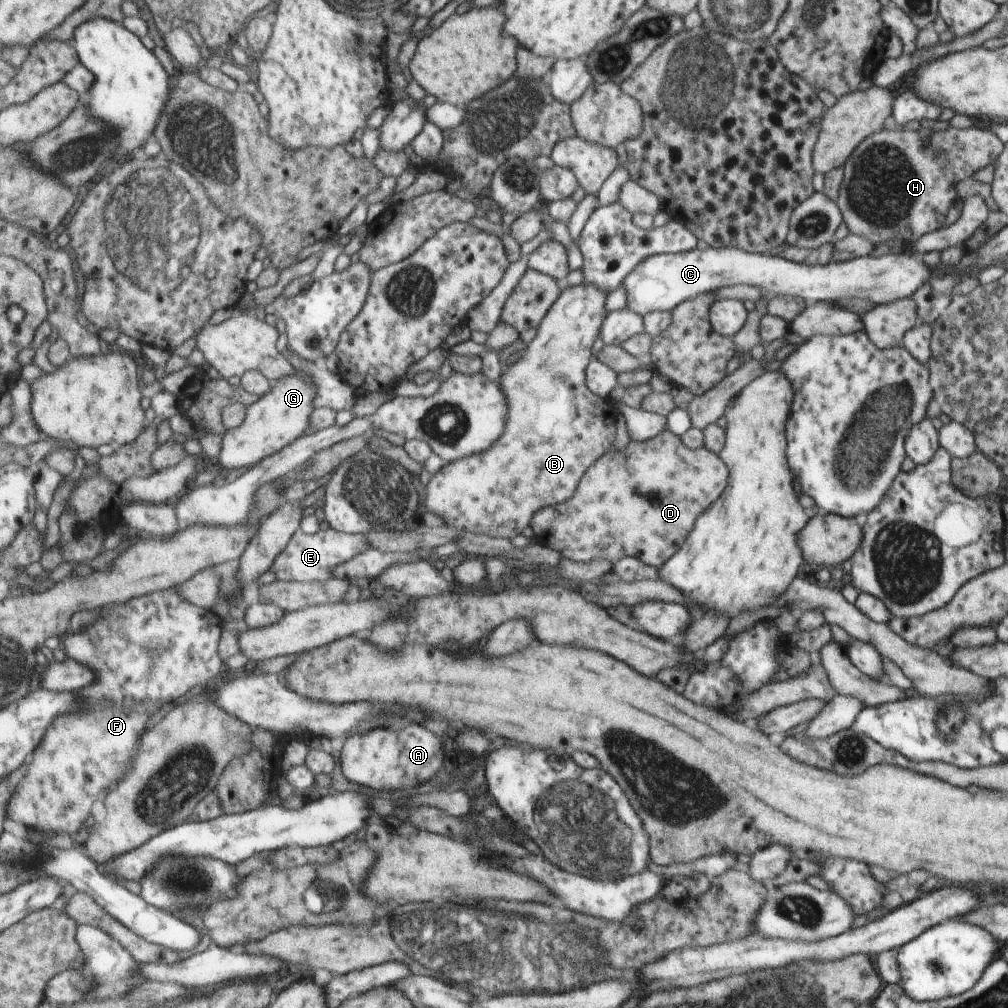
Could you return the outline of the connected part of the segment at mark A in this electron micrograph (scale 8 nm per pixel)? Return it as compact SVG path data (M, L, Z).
M420 724L404 728L378 728L366 734L354 734L344 741L341 764L344 775L356 784L384 793L398 788L411 788L431 780L444 762L440 740Z

